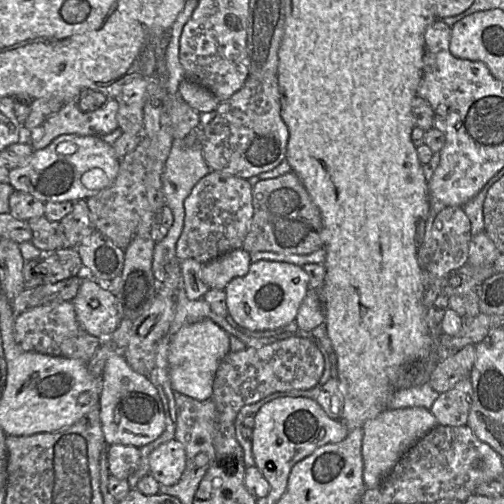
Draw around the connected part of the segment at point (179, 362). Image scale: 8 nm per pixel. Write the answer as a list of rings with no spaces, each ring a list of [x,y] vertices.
[[[210,320],[183,326],[172,337],[168,350],[168,372],[173,391],[199,401],[212,399],[216,371],[230,351],[229,345],[229,334]]]

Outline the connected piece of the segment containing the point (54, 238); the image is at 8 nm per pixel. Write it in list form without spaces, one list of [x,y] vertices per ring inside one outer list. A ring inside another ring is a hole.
[[[44,216],[32,218],[27,222],[32,231],[30,242],[36,248],[50,253],[64,248],[65,235],[61,223],[49,221]]]

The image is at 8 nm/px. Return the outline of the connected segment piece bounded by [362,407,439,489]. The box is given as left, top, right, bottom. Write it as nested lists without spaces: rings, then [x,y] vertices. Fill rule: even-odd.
[[[423,407],[386,409],[375,418],[366,421],[362,426],[363,480],[366,489],[377,488],[402,456],[438,425],[431,411]]]

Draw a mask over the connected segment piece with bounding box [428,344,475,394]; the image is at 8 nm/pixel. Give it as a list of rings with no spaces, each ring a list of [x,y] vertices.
[[[475,345],[464,346],[436,364],[429,377],[429,385],[440,394],[452,389],[461,379],[470,377],[474,360]]]

